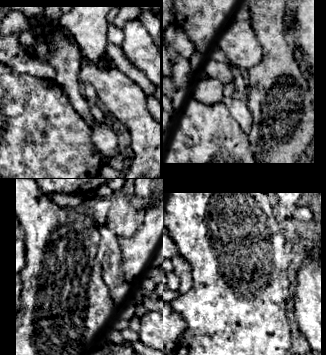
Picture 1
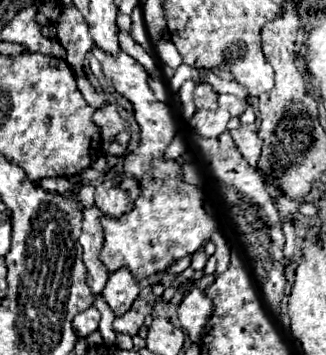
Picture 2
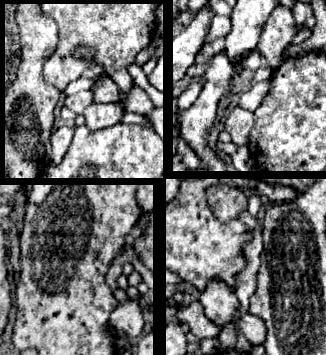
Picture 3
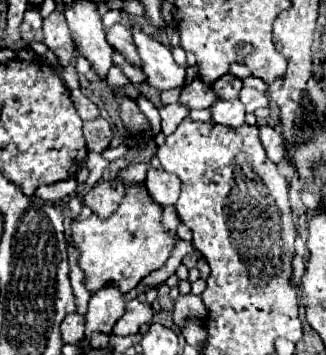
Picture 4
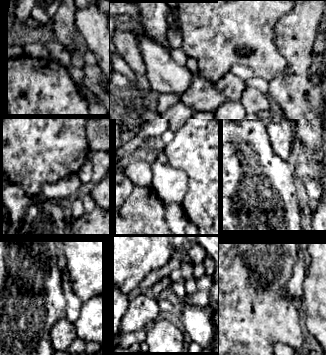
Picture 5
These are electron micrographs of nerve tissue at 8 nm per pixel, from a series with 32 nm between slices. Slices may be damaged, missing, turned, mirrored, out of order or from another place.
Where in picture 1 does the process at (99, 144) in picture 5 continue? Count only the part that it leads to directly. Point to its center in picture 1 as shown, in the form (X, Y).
(106, 141)

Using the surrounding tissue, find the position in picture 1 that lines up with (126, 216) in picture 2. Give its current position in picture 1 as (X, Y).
(137, 233)

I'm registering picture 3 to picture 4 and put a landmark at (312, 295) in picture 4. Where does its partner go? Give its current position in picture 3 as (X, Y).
(2, 302)

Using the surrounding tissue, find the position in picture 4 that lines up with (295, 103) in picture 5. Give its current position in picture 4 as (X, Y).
(295, 102)

